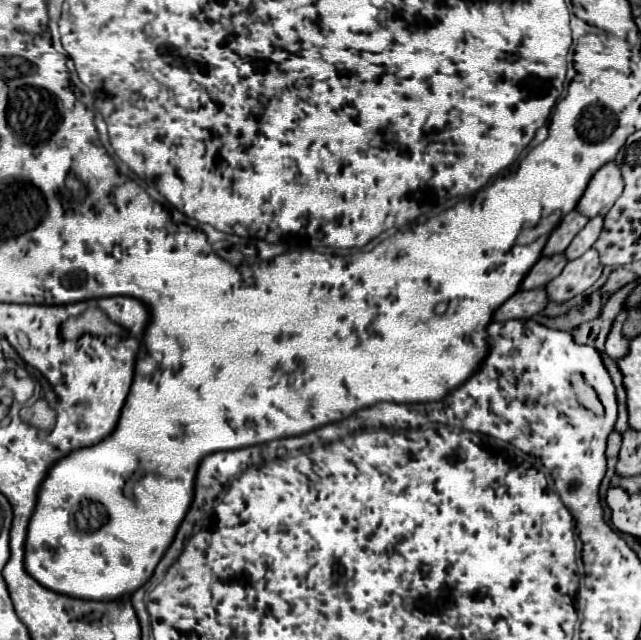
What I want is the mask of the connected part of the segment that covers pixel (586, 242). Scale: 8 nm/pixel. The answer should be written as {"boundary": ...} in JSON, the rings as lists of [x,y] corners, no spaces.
{"boundary":[[[596,216],[596,218],[590,218],[588,224],[578,232],[578,236],[572,240],[572,244],[566,248],[566,258],[572,260],[572,258],[578,258],[582,256],[586,250],[592,248],[592,244],[596,242],[596,238],[600,236],[600,230],[602,230],[602,224],[604,224],[604,218],[602,216]]]}

